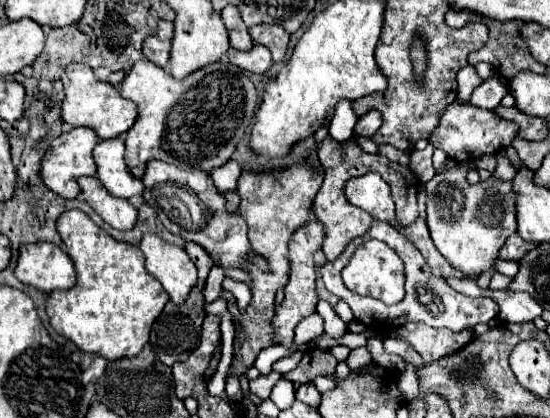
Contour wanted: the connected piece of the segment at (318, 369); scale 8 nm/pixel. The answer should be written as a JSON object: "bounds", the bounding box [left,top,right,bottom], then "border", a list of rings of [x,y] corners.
{"bounds":[284,350,336,384],"border":[[[308,350],[302,356],[302,362],[298,364],[296,370],[284,374],[286,380],[290,382],[298,382],[298,384],[306,384],[312,382],[316,376],[334,376],[336,370],[336,358],[328,352],[328,350]]]}

